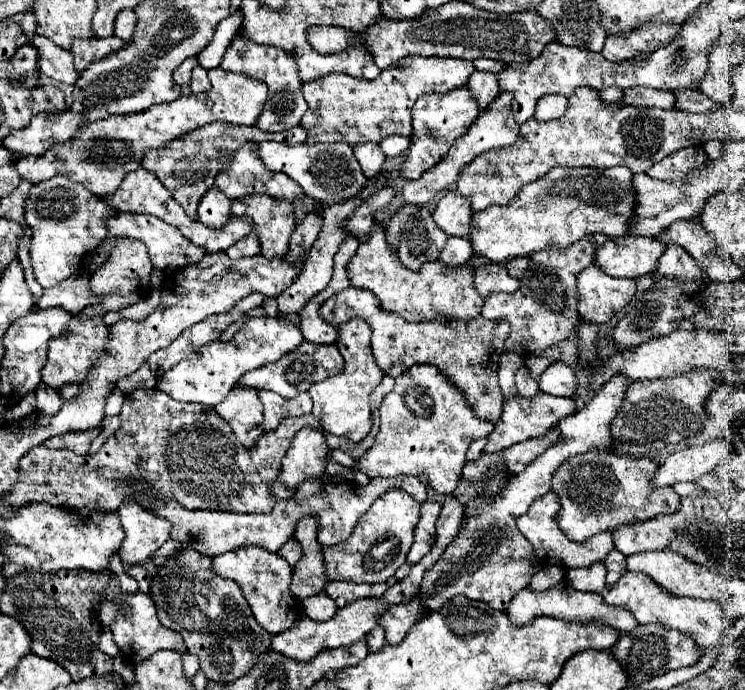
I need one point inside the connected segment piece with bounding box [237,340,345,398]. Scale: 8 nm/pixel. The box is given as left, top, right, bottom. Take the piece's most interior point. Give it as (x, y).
(298, 370)

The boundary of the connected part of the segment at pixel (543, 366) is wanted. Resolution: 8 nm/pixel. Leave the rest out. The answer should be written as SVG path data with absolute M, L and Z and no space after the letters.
M530 356L525 359L526 366L529 368L529 373L537 382L541 374L550 366L550 361L542 357Z

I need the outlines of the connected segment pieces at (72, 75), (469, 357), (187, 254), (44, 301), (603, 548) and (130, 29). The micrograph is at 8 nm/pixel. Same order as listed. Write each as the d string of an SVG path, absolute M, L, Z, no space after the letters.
M33 36L31 44L39 48L39 68L45 76L63 82L67 86L75 86L79 80L79 72L73 66L73 54L67 50L61 50L51 40L43 36Z
M345 288L333 294L323 304L321 316L331 326L339 326L351 318L363 318L373 330L373 354L385 374L397 378L413 364L431 362L465 392L473 410L481 418L494 423L499 420L503 394L493 362L503 354L503 342L511 330L507 322L491 322L483 316L475 318L475 322L405 322L399 314L381 310L375 294L363 288Z
M123 212L123 214L117 214L115 218L109 218L107 220L107 238L103 240L103 244L99 244L95 248L95 252L91 252L89 256L89 272L95 272L99 270L99 266L103 262L107 262L111 250L115 248L115 238L131 238L131 240L141 240L147 250L149 250L149 256L151 256L151 264L165 270L167 266L191 266L195 262L199 262L199 258L203 254L207 254L205 250L201 250L199 246L195 246L193 242L189 242L187 238L181 236L179 230L175 230L173 226L169 226L167 222L161 222L159 218L155 216L147 216L147 214L129 214L129 212Z
M79 270L71 278L59 282L59 286L45 288L39 300L39 308L63 308L71 316L77 316L87 306L95 306L99 300L101 298L89 288L89 274L85 270Z
M547 492L543 498L537 498L531 508L527 510L527 514L523 514L519 520L517 520L517 528L521 530L521 534L531 542L531 546L535 548L537 556L539 558L547 558L547 564L555 564L559 568L587 568L595 562L601 562L607 552L613 546L613 534L611 532L601 532L601 534L595 534L593 538L589 538L587 542L569 542L567 536L559 530L557 522L555 522L555 514L559 512L559 498L555 498L553 492Z
M121 10L117 16L117 22L115 22L115 36L125 40L125 42L131 42L133 34L135 34L135 26L137 26L135 12L133 10Z

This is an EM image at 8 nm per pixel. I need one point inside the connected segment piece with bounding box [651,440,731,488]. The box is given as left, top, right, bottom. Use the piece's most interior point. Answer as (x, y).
(685, 465)

